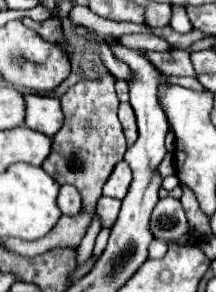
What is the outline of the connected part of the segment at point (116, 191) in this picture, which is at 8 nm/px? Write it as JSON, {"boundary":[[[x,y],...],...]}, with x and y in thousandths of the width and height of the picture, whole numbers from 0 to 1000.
{"boundary":[[[560,548],[532,582],[514,589],[505,616],[477,637],[477,671],[514,671],[514,678],[551,678],[569,685],[569,671],[588,664],[588,644],[606,630],[606,575],[579,548]]]}

